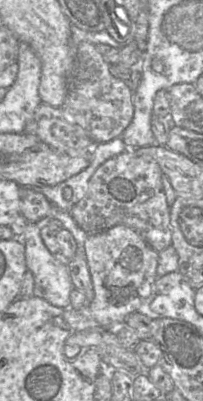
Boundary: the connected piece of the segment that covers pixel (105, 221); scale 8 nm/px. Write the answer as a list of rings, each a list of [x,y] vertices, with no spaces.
[[[127,148],[101,164],[89,180],[88,188],[69,214],[88,235],[116,225],[125,225],[136,232],[157,252],[172,243],[170,205],[162,183],[163,172],[149,155],[139,155],[136,148]]]

